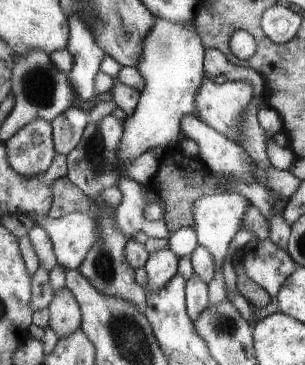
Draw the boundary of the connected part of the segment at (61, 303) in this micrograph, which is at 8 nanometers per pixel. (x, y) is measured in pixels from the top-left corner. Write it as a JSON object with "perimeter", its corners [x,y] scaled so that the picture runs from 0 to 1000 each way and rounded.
{"perimeter":[[[223,786],[177,803],[157,844],[164,858],[157,893],[193,926],[220,923],[269,896],[259,825]]]}

